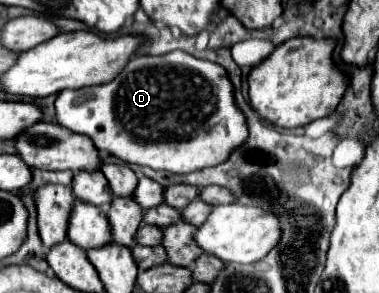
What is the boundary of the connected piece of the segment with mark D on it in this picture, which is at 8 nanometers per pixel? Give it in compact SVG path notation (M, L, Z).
M182 50L164 56L136 56L114 80L92 88L64 90L54 106L58 124L90 136L98 150L128 164L174 174L224 162L230 150L248 136L226 70Z

